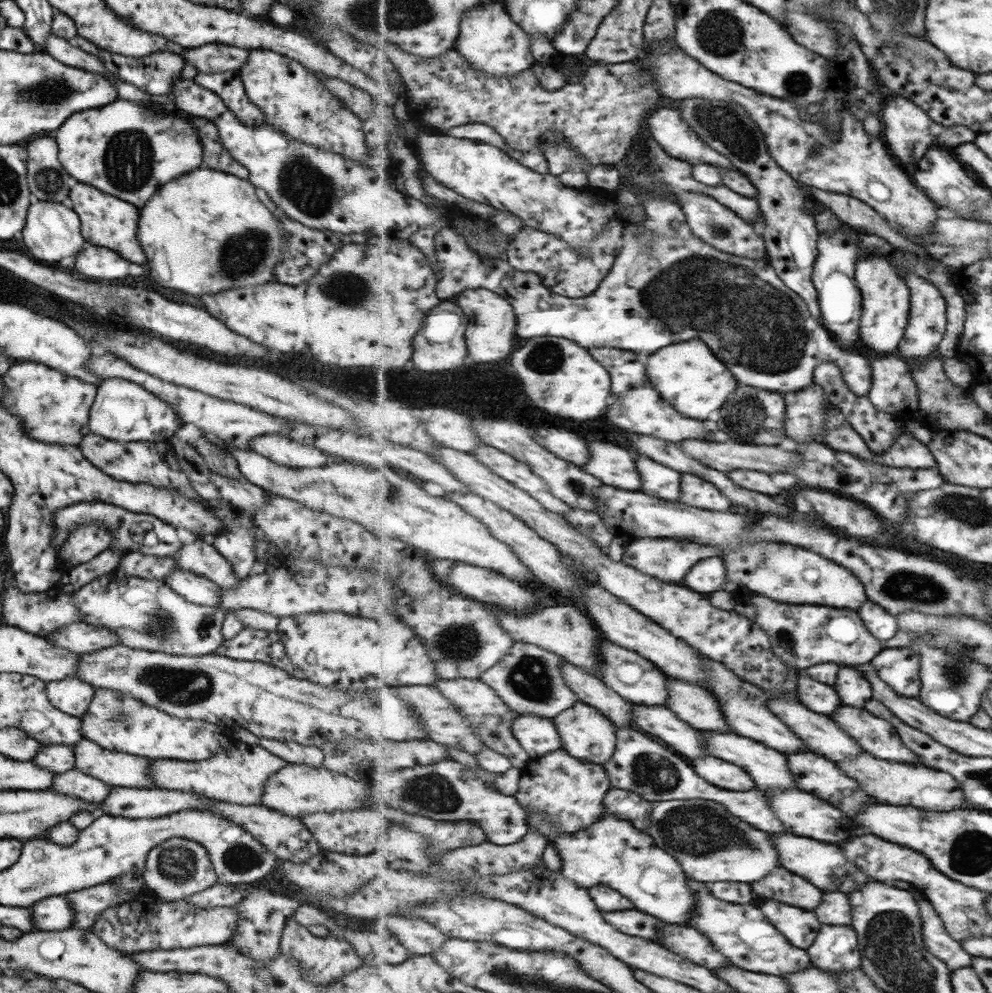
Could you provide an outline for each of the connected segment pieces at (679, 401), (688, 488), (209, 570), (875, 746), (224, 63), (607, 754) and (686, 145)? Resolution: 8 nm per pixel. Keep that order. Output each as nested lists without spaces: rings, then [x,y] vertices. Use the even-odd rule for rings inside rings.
[[[701,340],[662,348],[661,352],[655,352],[649,358],[646,367],[649,381],[659,394],[689,418],[707,420],[737,390],[737,378],[717,356],[713,356],[711,348]]]
[[[683,474],[681,480],[683,482],[681,482],[680,503],[718,512],[732,510],[731,499],[724,492],[721,492],[715,484],[703,480],[695,474]]]
[[[196,538],[193,544],[181,544],[181,549],[171,557],[171,560],[178,564],[178,568],[208,578],[220,588],[235,588],[240,581],[234,575],[231,564],[213,549],[213,543],[207,539]]]
[[[843,706],[831,717],[848,732],[867,753],[890,761],[919,764],[922,760],[899,736],[897,729],[889,721],[874,716],[863,708]]]
[[[211,43],[198,47],[183,47],[183,52],[179,55],[197,72],[213,74],[223,71],[237,71],[242,68],[248,55],[248,49]]]
[[[577,701],[567,711],[557,716],[556,727],[559,728],[564,749],[580,760],[592,761],[604,765],[616,752],[618,726],[615,726],[604,712],[593,705]]]
[[[669,106],[652,110],[647,118],[648,130],[652,137],[673,156],[687,160],[691,164],[713,164],[722,169],[733,169],[733,163],[727,156],[713,150],[712,145],[697,134],[683,119],[680,112]]]

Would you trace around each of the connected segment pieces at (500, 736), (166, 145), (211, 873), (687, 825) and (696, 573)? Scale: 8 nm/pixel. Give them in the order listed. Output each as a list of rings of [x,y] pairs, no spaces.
[[[439,679],[433,684],[460,709],[469,720],[473,721],[472,728],[476,729],[476,733],[480,739],[484,741],[487,747],[504,754],[511,760],[515,767],[522,769],[527,766],[531,760],[530,754],[521,746],[517,737],[513,734],[512,724],[521,716],[508,704],[505,704],[504,697],[496,692],[495,688],[491,688],[485,681],[479,679]]]
[[[115,99],[115,102],[103,108],[93,108],[85,112],[75,112],[73,116],[69,115],[69,118],[62,122],[57,132],[54,131],[51,136],[54,137],[58,150],[57,160],[71,178],[77,183],[89,184],[105,194],[125,200],[133,206],[143,206],[145,200],[149,200],[149,196],[157,192],[161,184],[189,170],[195,170],[202,162],[198,133],[194,131],[188,118],[177,116],[175,108],[166,112],[156,106],[141,107],[140,104],[133,104],[123,99]]]
[[[168,838],[157,843],[146,854],[144,869],[140,874],[145,890],[151,892],[161,901],[180,901],[213,887],[216,874],[208,859],[206,850],[197,842],[187,838]]]
[[[714,800],[659,801],[646,832],[661,848],[680,861],[689,880],[753,884],[767,878],[771,871],[783,867],[771,834],[743,822],[733,816],[724,804]]]
[[[714,556],[693,567],[688,576],[689,580],[685,580],[683,585],[706,595],[723,588],[723,584],[727,582],[727,568],[721,556]]]

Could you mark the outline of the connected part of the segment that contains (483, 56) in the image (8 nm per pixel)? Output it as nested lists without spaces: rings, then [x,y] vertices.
[[[489,2],[481,5],[481,8],[473,7],[461,19],[460,38],[455,48],[465,55],[473,69],[481,69],[489,76],[510,78],[531,69],[537,63],[532,53],[530,35],[512,19],[504,2]]]

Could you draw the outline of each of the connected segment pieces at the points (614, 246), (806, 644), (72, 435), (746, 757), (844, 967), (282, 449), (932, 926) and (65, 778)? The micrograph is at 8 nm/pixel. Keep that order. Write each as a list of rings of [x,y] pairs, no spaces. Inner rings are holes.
[[[611,221],[601,234],[593,236],[589,250],[581,250],[579,254],[560,236],[525,226],[513,235],[506,260],[517,270],[539,274],[545,286],[557,294],[569,298],[585,298],[591,296],[611,272],[615,254],[623,243],[621,236],[624,227],[623,222]]]
[[[749,596],[743,600],[738,598],[735,610],[760,624],[761,628],[769,633],[773,652],[797,670],[831,662],[847,666],[867,664],[885,649],[883,641],[877,640],[865,628],[859,614],[849,608],[829,608],[815,604],[779,604],[765,596]]]
[[[23,361],[13,364],[2,375],[4,391],[1,391],[1,400],[4,401],[7,413],[19,417],[23,421],[23,429],[35,441],[43,441],[55,445],[78,445],[91,432],[88,428],[88,411],[94,401],[95,388],[78,378],[68,377],[62,372],[49,368],[44,364],[33,361]]]
[[[711,731],[702,732],[702,734],[705,734],[705,738],[707,738],[705,748],[711,756],[723,758],[723,760],[729,760],[733,764],[740,765],[741,768],[745,769],[745,772],[755,778],[760,790],[768,791],[771,788],[787,790],[798,787],[796,776],[794,776],[789,766],[788,757],[776,748],[771,748],[761,741],[739,736],[739,734],[733,732]]]
[[[825,925],[807,953],[817,969],[829,973],[857,971],[863,964],[858,935],[852,926]]]
[[[283,435],[255,436],[249,442],[249,449],[279,466],[289,468],[315,468],[325,464],[325,454],[315,448],[301,446]]]
[[[917,896],[917,905],[921,908],[921,917],[924,920],[925,945],[936,958],[939,958],[949,966],[952,971],[973,967],[975,958],[964,950],[961,942],[953,939],[937,911],[933,909],[927,899]]]
[[[73,768],[56,774],[47,789],[85,802],[99,803],[108,795],[109,788],[109,784],[103,784],[101,780]]]

